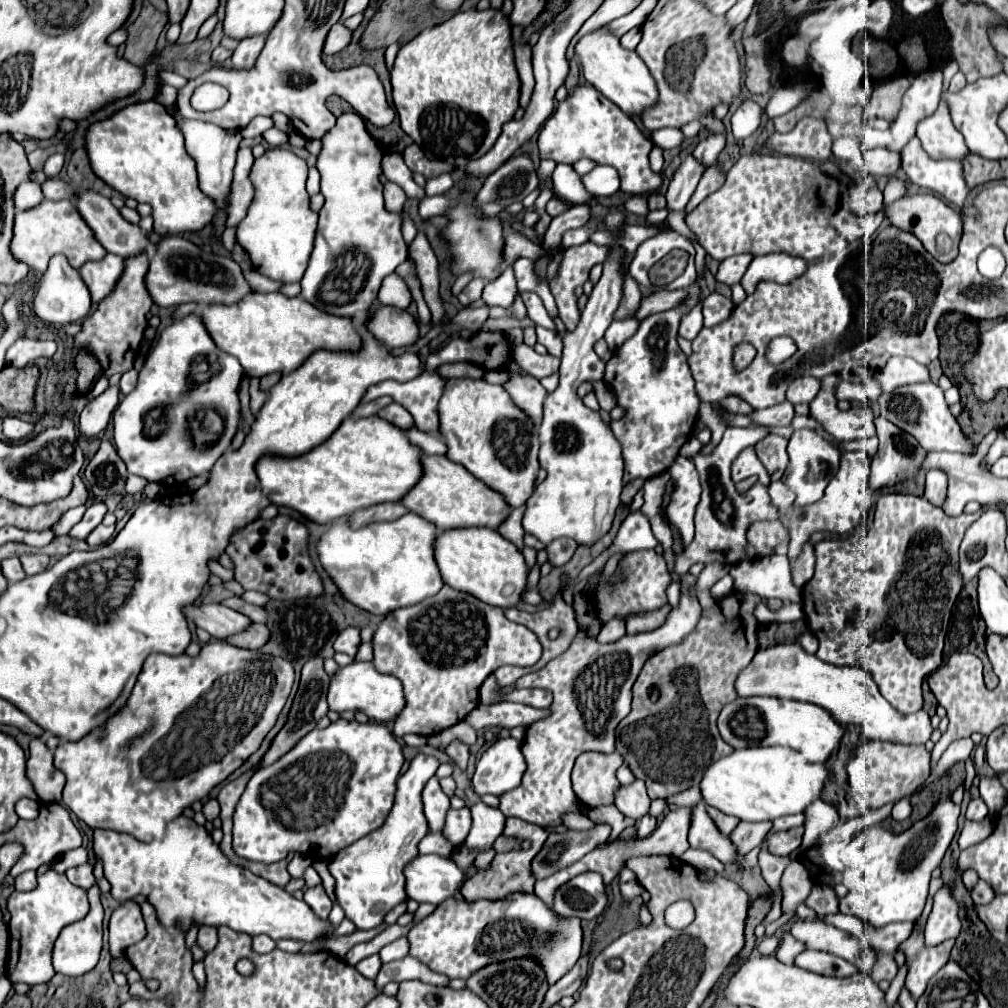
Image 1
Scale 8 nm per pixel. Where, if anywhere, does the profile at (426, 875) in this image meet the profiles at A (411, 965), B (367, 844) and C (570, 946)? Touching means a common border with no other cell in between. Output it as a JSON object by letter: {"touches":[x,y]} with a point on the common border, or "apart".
{"A":"apart","B":{"touches":[405,875]},"C":{"touches":[445,899]}}

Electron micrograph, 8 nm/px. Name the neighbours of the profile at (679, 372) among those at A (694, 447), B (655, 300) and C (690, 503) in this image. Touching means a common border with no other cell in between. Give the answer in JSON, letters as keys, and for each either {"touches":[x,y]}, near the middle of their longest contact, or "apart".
{"A":{"touches":[684,443]},"B":{"touches":[667,309]},"C":{"touches":[672,462]}}

